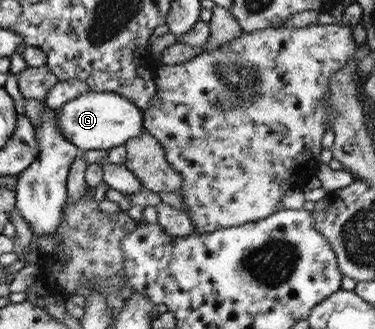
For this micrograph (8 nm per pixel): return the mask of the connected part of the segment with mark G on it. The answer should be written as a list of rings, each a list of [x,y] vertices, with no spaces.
[[[89,92],[65,101],[55,109],[55,122],[63,136],[79,151],[88,149],[111,149],[124,145],[131,137],[143,131],[143,112],[129,100],[111,92]]]

